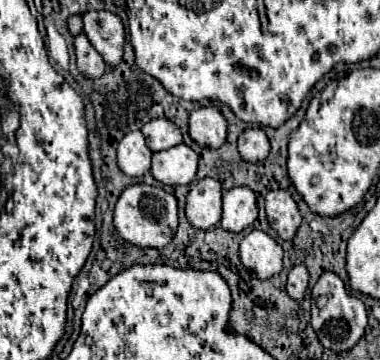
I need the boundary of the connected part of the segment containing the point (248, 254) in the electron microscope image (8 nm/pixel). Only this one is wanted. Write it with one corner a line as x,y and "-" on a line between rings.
250,231
240,243
242,265
260,279
270,279
282,271
282,247
264,231

